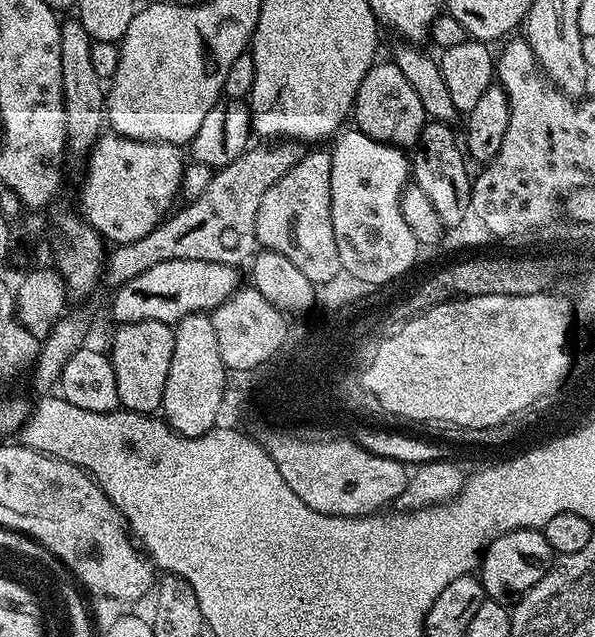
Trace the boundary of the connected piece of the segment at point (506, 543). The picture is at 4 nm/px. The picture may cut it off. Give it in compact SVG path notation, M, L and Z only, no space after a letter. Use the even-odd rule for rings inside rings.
M521 527L496 536L480 556L480 578L482 587L486 590L486 598L506 603L525 595L542 580L544 573L548 573L550 564L555 559L552 545L548 545L541 529Z

